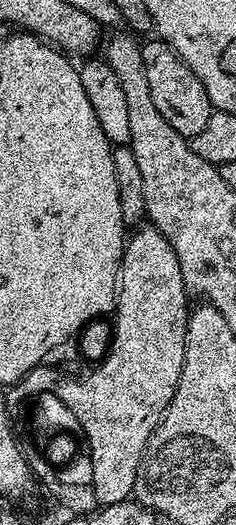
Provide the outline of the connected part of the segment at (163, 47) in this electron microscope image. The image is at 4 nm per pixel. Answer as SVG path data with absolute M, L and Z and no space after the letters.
M159 40L144 42L140 47L142 64L146 68L146 84L150 84L150 97L154 100L154 108L162 112L166 124L174 128L183 138L191 140L210 120L214 107L206 88L202 88L202 80L190 72L188 65L176 55L174 48Z

